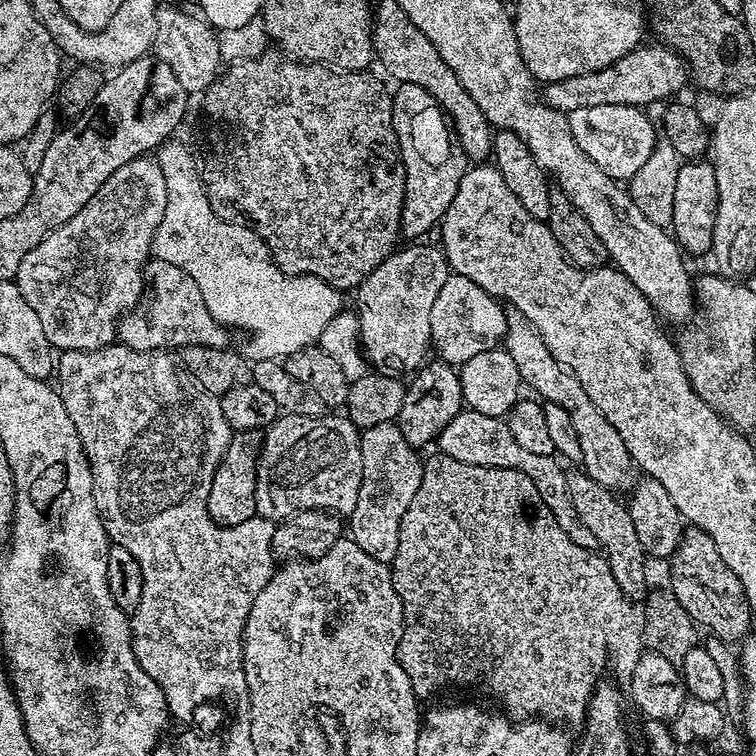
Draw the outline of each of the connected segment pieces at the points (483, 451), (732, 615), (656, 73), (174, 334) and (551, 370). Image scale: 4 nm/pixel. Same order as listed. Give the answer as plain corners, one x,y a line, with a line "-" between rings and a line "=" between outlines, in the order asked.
462,410
440,431
439,444
439,451
443,455
454,458
458,462
470,462
487,468
513,468
526,474
526,478
530,478
530,482
538,486
538,494
542,494
542,502
550,506
550,514
554,514
562,530
572,530
570,524
580,521
572,508
570,494
566,490
566,472
565,469
560,469
561,461
555,455
529,454
528,451
522,450
522,446
514,442
507,423
501,417
=
685,527
684,537
680,539
668,566
668,572
672,575
672,593
678,602
682,602
682,606
686,606
686,614
690,614
701,629
709,628
707,631
719,640
743,641
753,627
754,609
748,605
742,582
738,582
738,574
734,574
734,570
722,562
722,554
718,554
714,538
710,538
710,534
701,528
=
660,42
655,43
645,43
643,46
635,48
630,54
618,58
618,62
614,62
605,68
599,68
586,74
574,74
574,78
547,81
543,85
544,93
542,92
544,103
554,110
567,114
574,110
582,110
586,106
631,106
631,108
640,108
641,106
648,106
644,104
656,104
659,100
665,99
664,101
667,101
672,98
667,98
667,96
682,91
684,83
686,85
689,83
690,73
687,64
674,49
=
153,259
146,268
146,284
150,289
150,295
142,305
148,309
148,312
139,312
135,307
132,310
136,316
131,312
125,312
120,317
119,343
130,346
130,350
147,352
179,350
186,346
229,347
229,329
216,321
214,314
210,314
206,302
202,302
202,290
198,290
194,278
190,278
186,270
165,260
=
508,312
508,329
502,341
502,348
514,358
521,381
527,387
529,384
541,401
562,406
562,410
570,414
570,422
574,422
574,434
578,434
578,446
582,446
582,458
579,463
583,471
599,485
606,486
606,490
617,494
627,493
634,484
634,465
622,434
618,434
618,430
614,430
614,426
606,422
602,410
598,410
598,406
590,402
590,394
582,390
576,375
552,357
546,342
542,342
536,332
536,327
521,312

